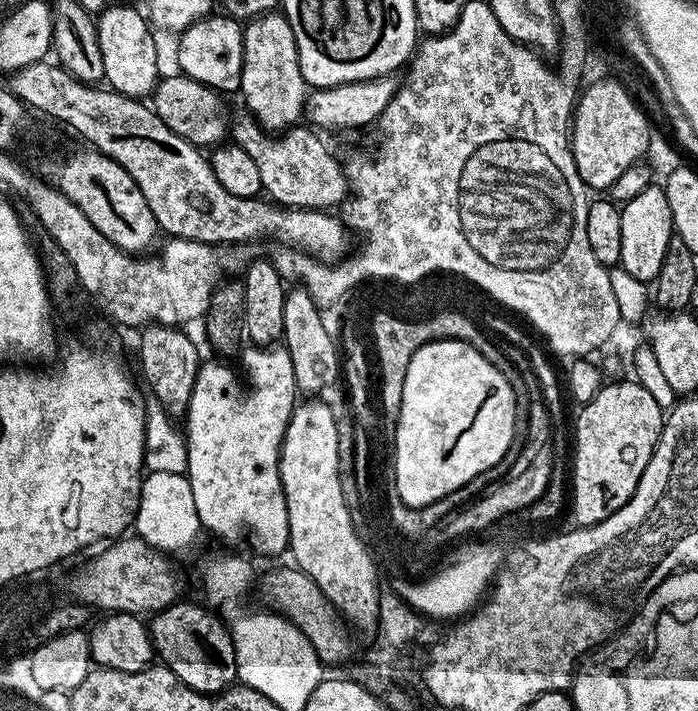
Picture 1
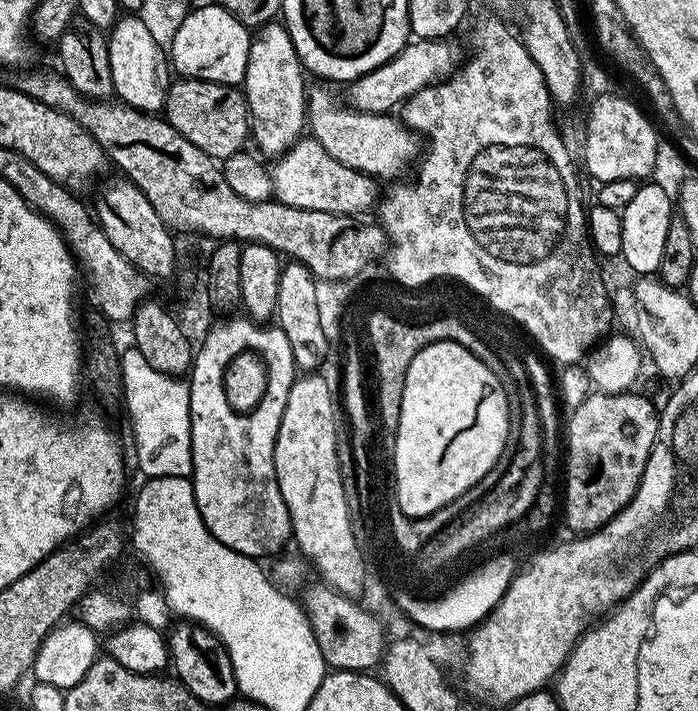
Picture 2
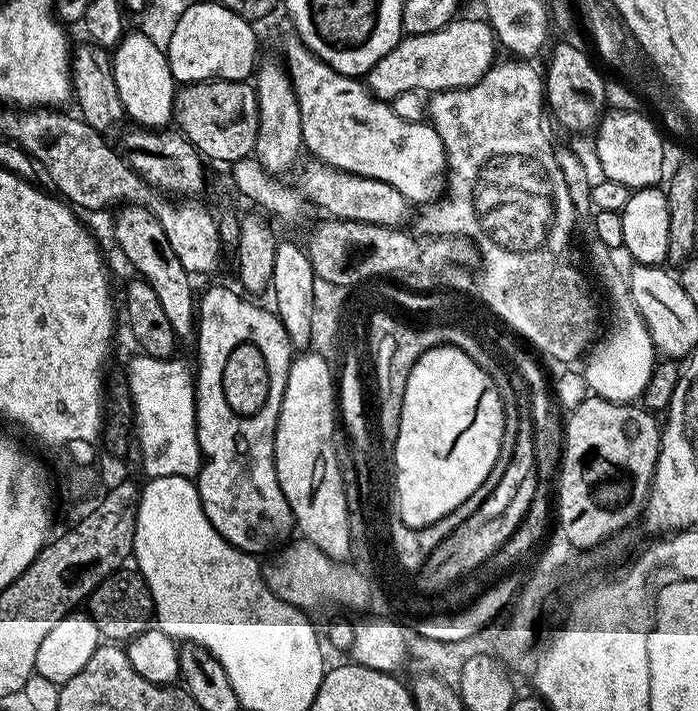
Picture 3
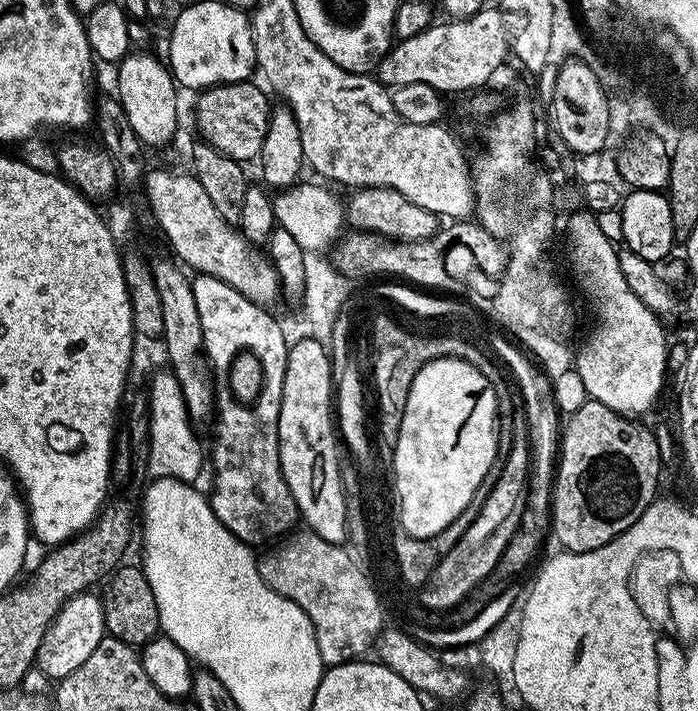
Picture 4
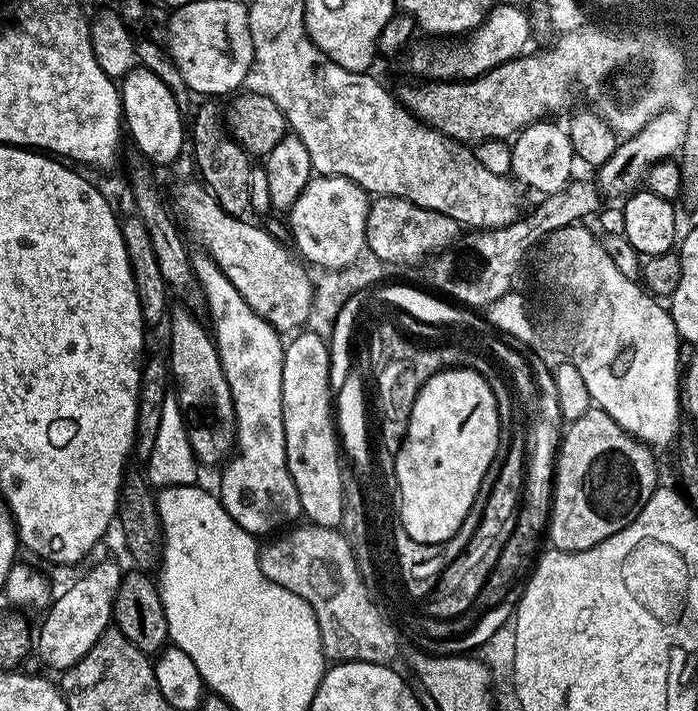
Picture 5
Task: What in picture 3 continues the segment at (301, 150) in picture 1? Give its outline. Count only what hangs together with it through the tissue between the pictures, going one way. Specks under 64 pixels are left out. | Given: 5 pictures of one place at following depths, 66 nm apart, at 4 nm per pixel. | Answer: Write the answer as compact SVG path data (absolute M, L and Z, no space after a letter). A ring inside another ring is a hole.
M308 158L303 161L304 169L300 172L298 187L309 205L317 204L333 220L350 222L370 222L387 228L400 228L408 220L410 201L390 182L378 182L378 178L366 178L338 170L318 159Z

